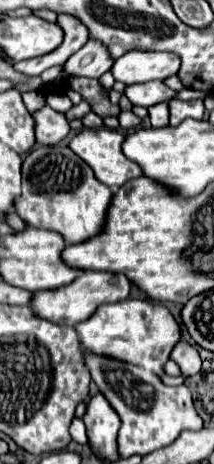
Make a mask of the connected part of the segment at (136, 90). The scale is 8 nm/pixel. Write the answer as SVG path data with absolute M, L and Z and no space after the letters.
M149 81L149 83L137 83L137 85L127 85L125 95L133 105L141 107L153 107L163 101L171 101L177 91L169 89L163 81Z

